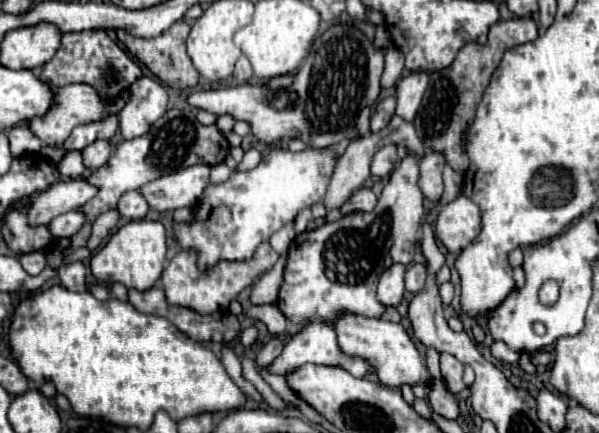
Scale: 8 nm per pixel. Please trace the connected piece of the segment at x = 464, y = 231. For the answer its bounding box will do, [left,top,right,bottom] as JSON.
[435,194,481,252]

